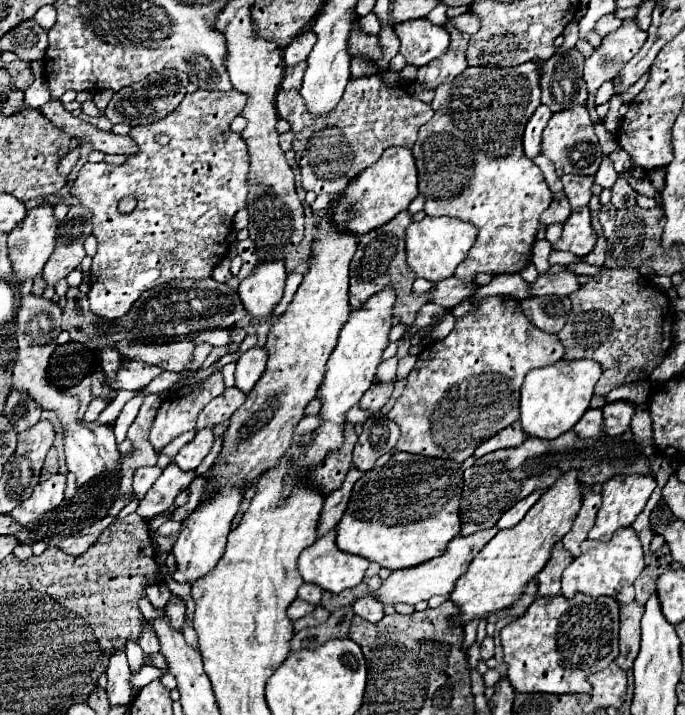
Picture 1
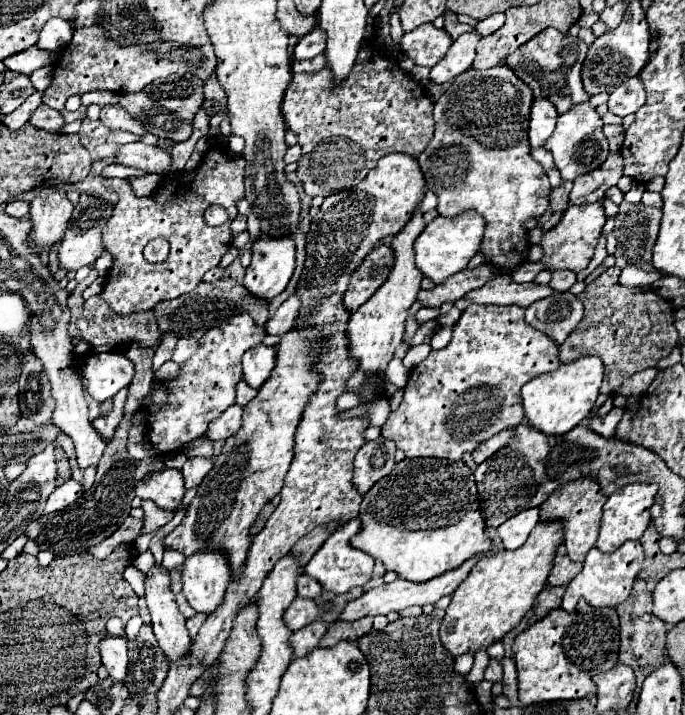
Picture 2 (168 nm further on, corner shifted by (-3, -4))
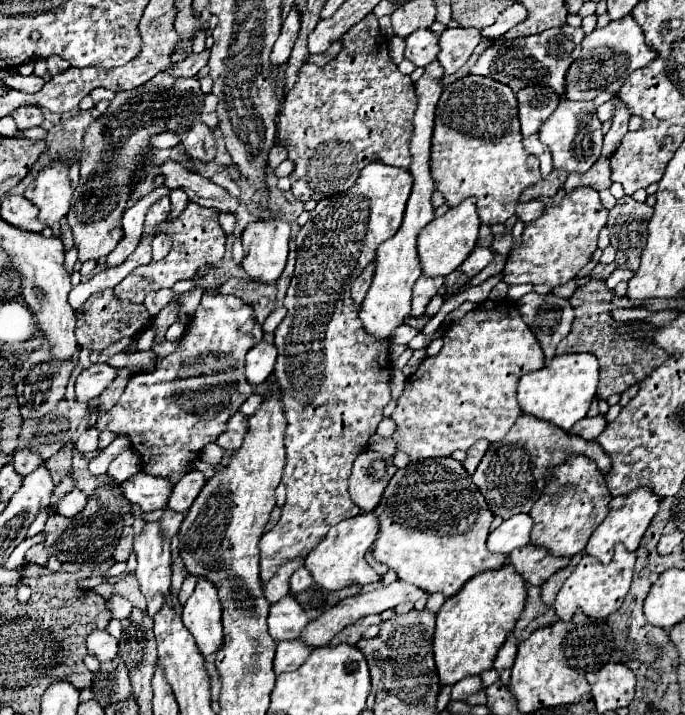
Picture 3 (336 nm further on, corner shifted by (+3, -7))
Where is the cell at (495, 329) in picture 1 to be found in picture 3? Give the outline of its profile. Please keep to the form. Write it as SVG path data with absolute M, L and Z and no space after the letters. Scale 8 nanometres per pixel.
M487 300L464 317L454 320L444 333L444 347L440 353L424 359L416 373L406 379L406 387L392 413L392 419L396 421L396 431L392 435L396 449L406 453L412 461L418 461L428 457L450 457L456 449L468 451L478 439L488 439L490 443L504 439L514 421L522 415L516 403L520 377L542 369L544 363L544 351L522 321L517 306L500 305L490 309L490 300Z

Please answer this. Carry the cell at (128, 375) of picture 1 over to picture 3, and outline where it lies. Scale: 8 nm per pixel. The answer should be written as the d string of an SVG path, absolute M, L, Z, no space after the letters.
M92 363L88 369L82 369L82 373L76 377L76 399L84 403L96 399L116 379L116 375L116 367L108 363Z

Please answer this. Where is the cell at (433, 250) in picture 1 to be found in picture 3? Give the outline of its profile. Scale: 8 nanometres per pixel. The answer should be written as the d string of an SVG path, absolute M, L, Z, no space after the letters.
M466 199L458 207L448 209L442 217L432 219L418 235L418 257L422 273L428 277L446 277L456 271L476 247L480 219L476 213L476 199Z

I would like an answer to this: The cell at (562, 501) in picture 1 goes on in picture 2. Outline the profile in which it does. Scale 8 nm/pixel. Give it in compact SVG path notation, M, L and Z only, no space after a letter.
M538 522L522 548L488 554L472 566L468 578L456 588L440 626L440 640L452 658L488 648L520 624L546 586L558 544L562 544L560 526Z

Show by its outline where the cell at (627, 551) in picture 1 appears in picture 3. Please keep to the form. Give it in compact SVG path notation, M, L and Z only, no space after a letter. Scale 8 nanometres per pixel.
M622 545L616 547L616 553L608 565L602 565L594 557L584 555L582 561L576 565L574 573L562 585L562 591L558 593L558 597L554 601L556 615L562 621L568 621L576 613L576 609L582 609L584 615L588 615L588 617L606 619L610 613L614 613L622 605L622 601L630 589L634 561L636 561L636 555L632 551L626 551L626 547L622 547Z

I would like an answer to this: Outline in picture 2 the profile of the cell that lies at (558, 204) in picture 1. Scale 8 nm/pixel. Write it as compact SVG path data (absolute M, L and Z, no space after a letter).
M562 180L560 186L552 188L552 192L550 192L550 208L554 212L564 212L568 208L570 190L572 190L572 182L568 182L568 180Z

